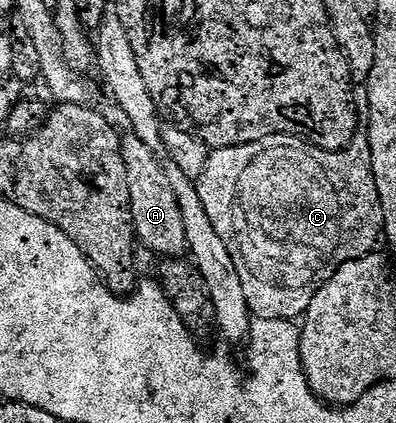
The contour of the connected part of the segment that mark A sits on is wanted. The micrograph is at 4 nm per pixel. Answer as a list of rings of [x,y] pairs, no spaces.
[[[131,132],[121,139],[121,150],[130,193],[128,226],[134,228],[137,243],[142,248],[144,246],[162,255],[162,258],[181,257],[187,251],[188,245],[181,209],[178,207],[177,197],[165,179],[163,165],[157,160],[159,157]]]

